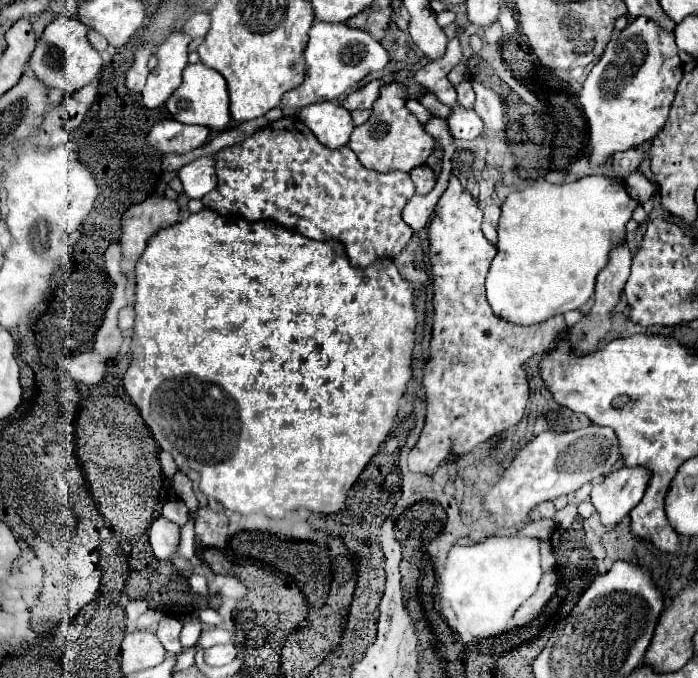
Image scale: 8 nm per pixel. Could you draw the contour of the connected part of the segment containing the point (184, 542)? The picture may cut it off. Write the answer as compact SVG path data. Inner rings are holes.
M189 519L181 528L181 541L178 552L181 556L184 556L184 558L191 559L195 555L195 551L194 521L193 519Z

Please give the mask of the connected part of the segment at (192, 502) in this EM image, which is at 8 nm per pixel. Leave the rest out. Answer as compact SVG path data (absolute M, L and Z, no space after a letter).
M178 470L174 476L172 476L172 486L176 490L176 494L186 502L186 506L190 510L198 510L198 500L194 496L194 490L192 490L192 482Z

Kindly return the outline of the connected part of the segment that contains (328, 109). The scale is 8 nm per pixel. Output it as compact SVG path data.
M320 102L300 110L300 120L316 134L316 138L326 148L340 148L348 142L354 124L350 112L342 106L334 106L336 102Z

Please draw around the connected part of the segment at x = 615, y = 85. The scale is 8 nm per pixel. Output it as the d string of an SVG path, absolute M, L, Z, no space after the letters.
M636 18L618 34L616 42L612 38L592 70L590 92L586 88L578 92L578 102L588 122L590 164L602 166L616 152L636 148L656 138L656 132L660 132L668 120L668 110L680 80L682 62L678 58L674 32L660 28L652 18Z

